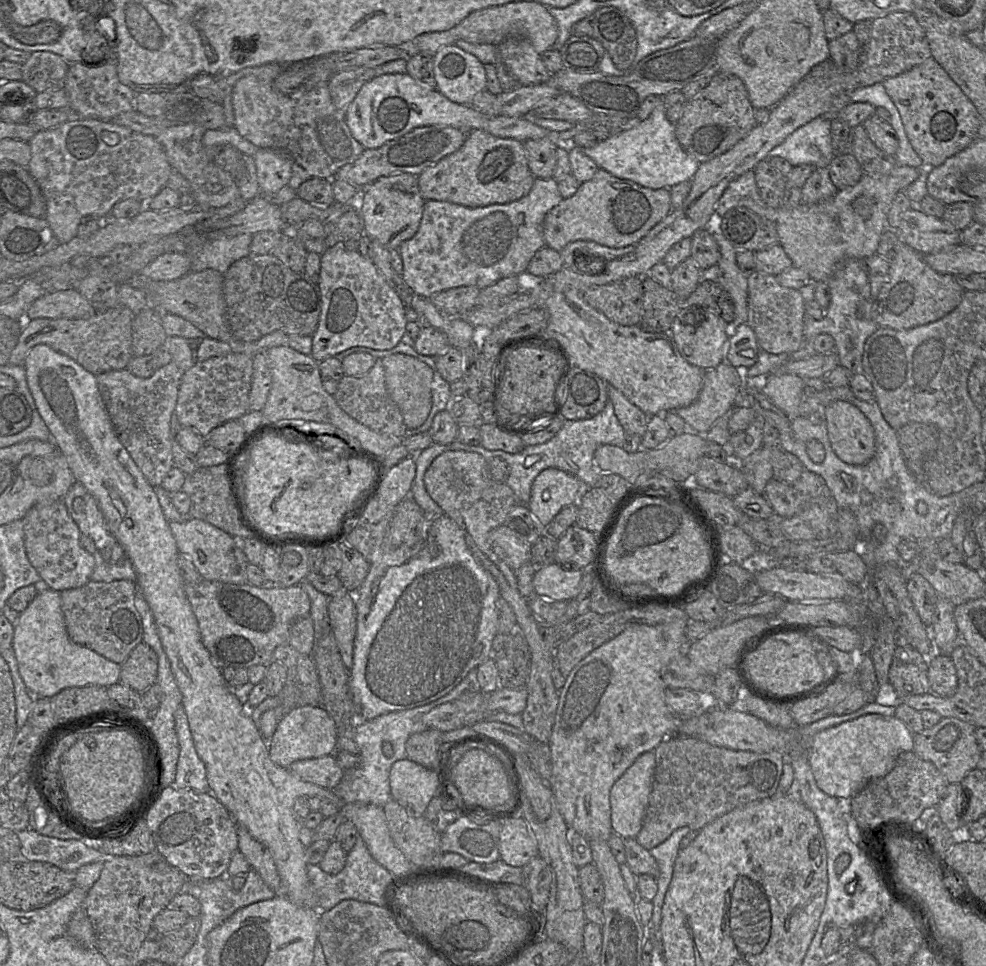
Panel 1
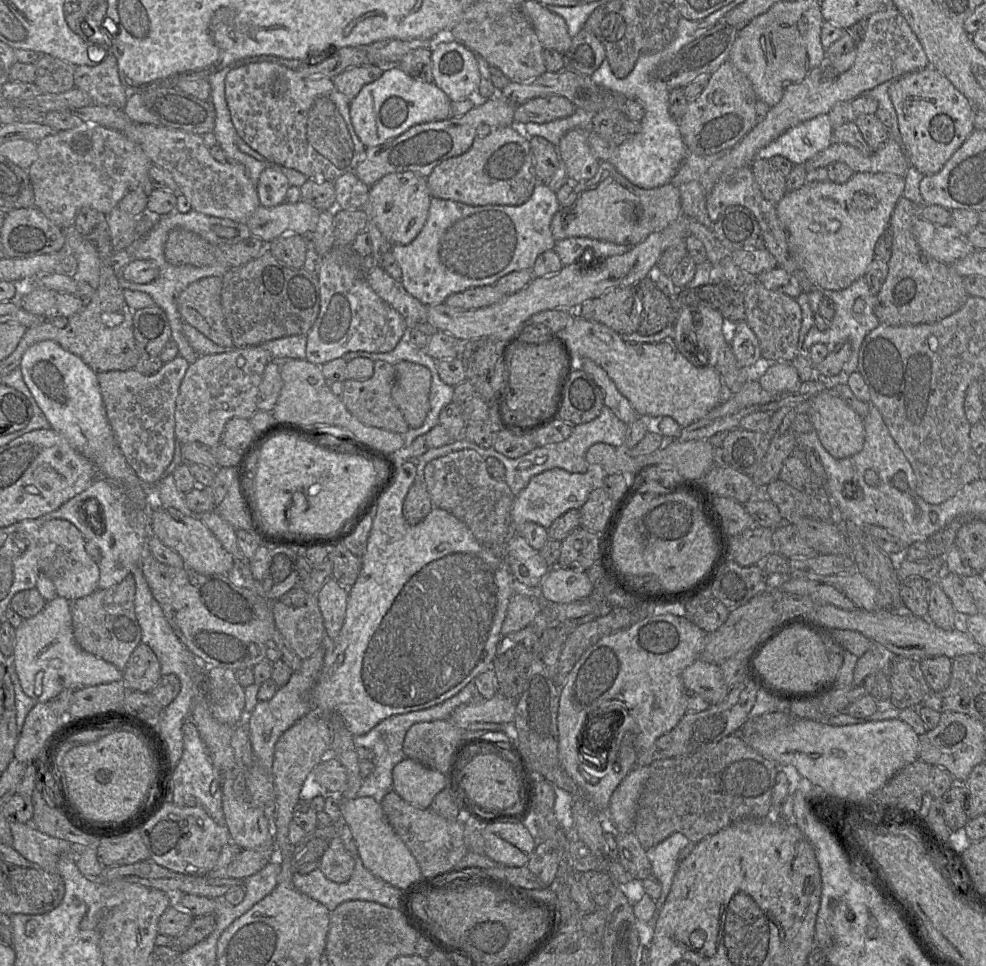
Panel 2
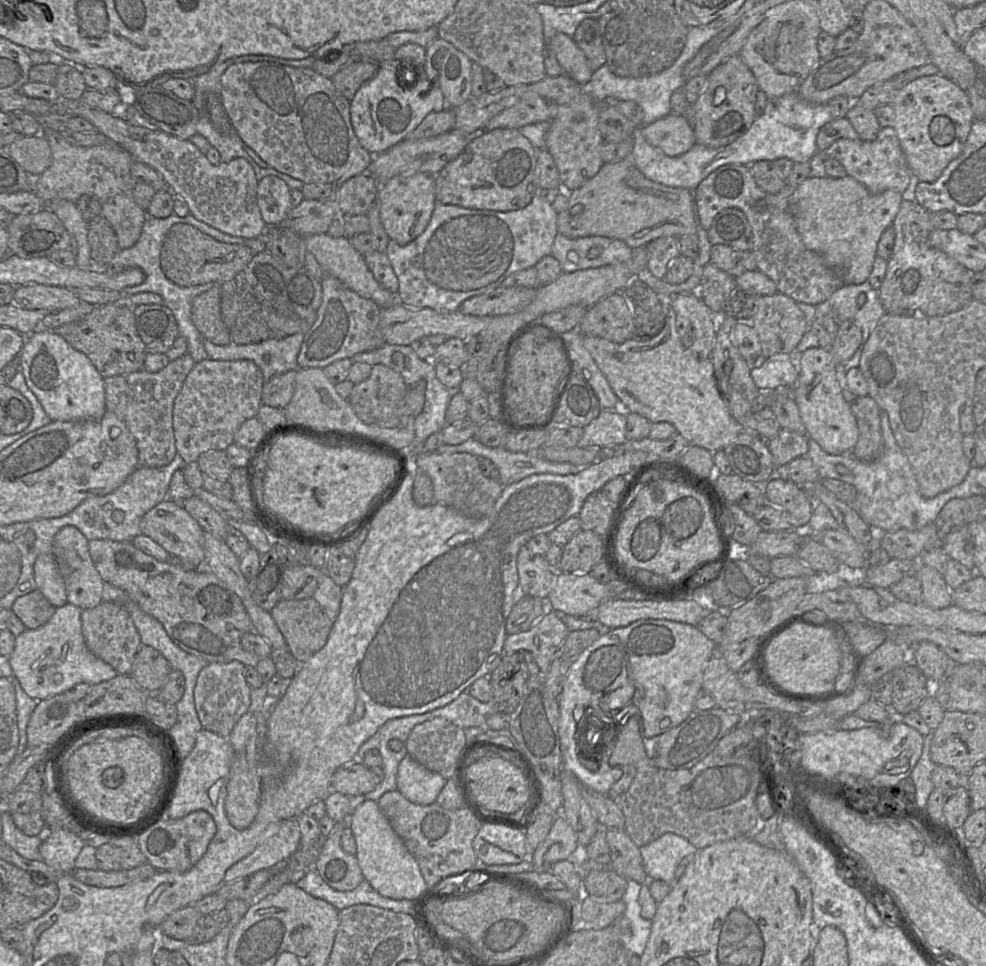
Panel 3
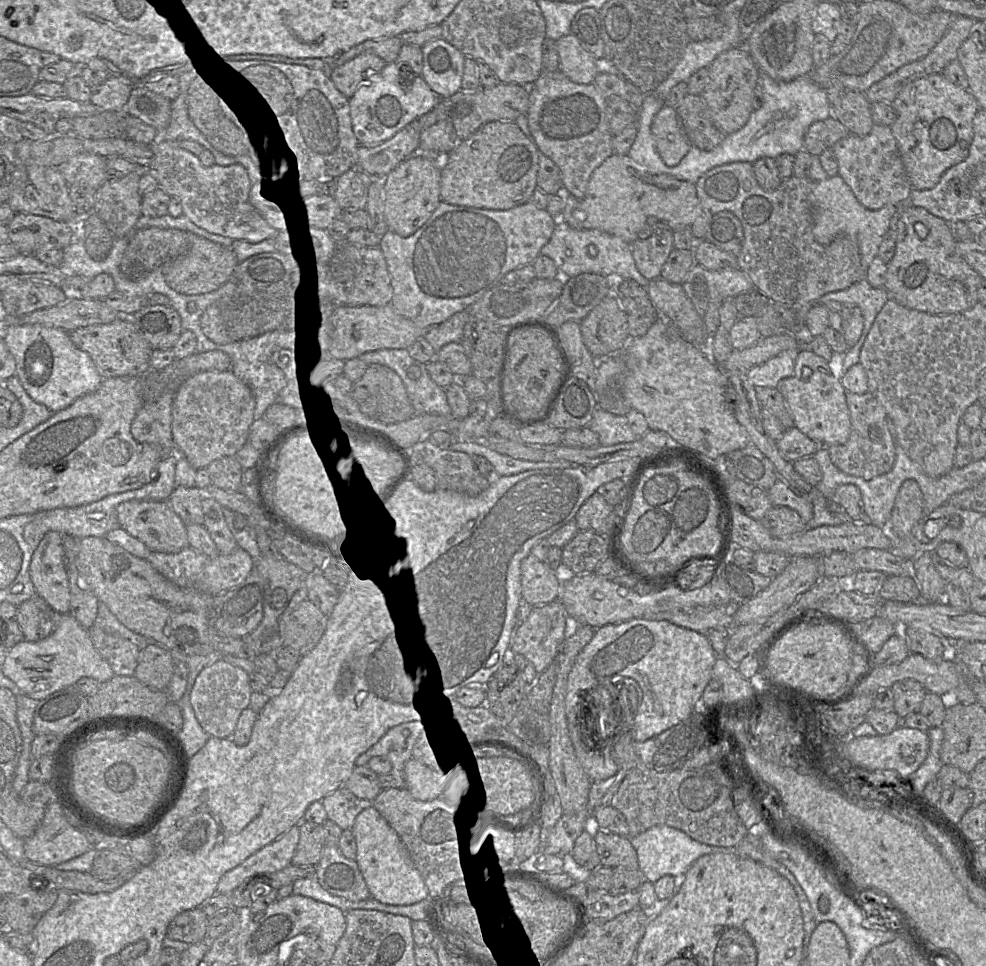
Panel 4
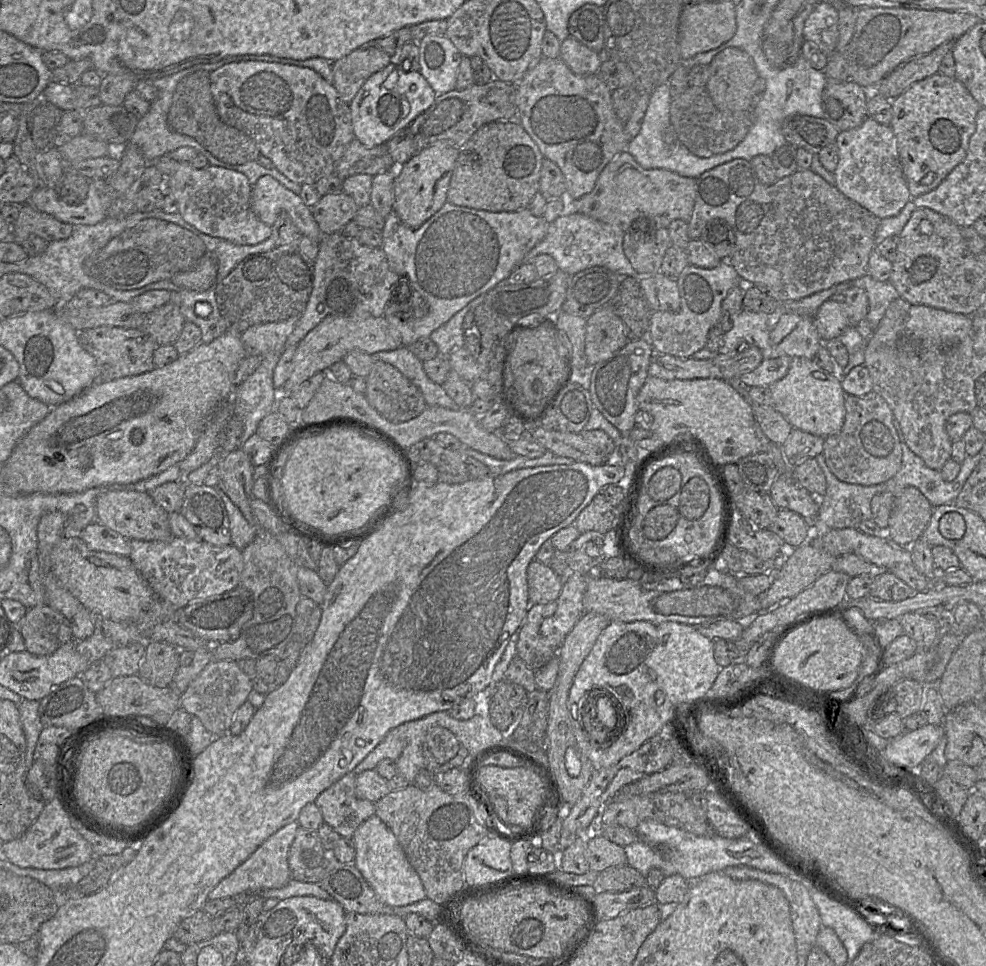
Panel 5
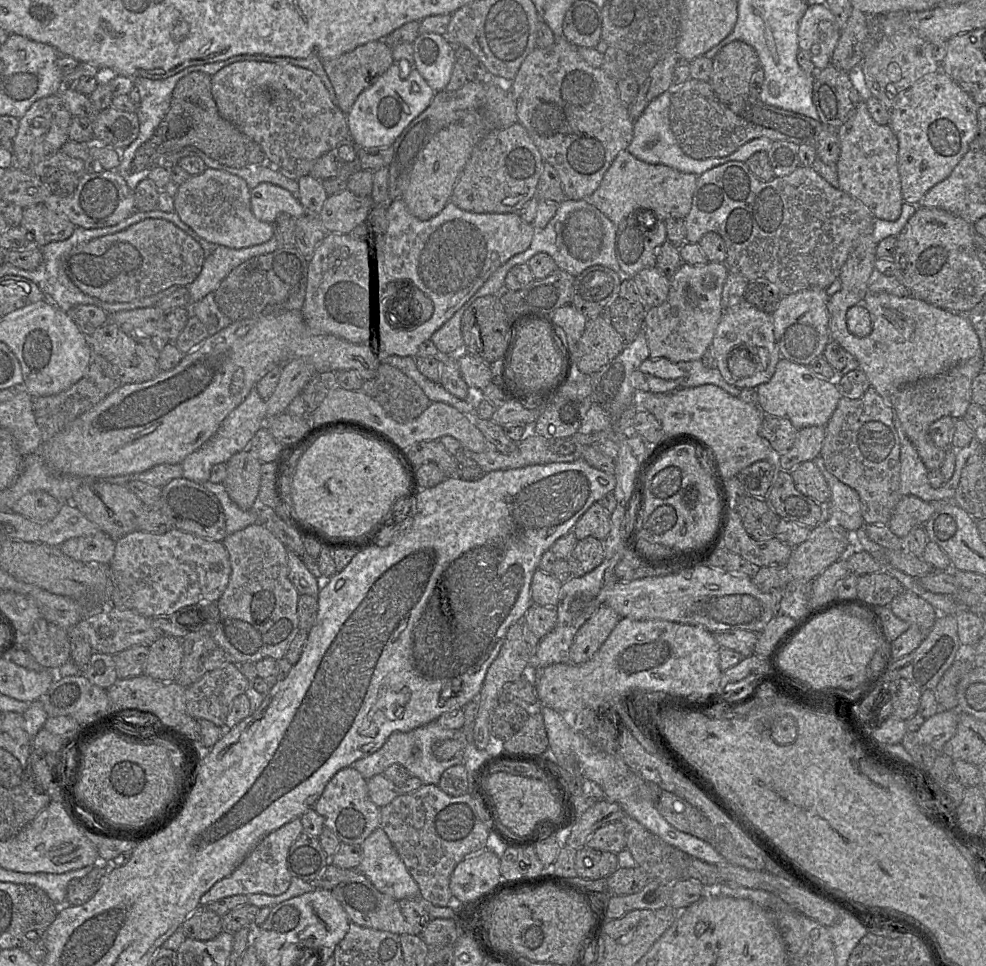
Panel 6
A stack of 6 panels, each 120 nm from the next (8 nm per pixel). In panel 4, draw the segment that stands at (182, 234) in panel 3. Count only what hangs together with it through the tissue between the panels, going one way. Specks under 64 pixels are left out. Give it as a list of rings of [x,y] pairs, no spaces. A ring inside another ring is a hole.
[[[188,232],[189,251],[161,265],[161,272],[167,284],[175,291],[186,294],[204,294],[218,290],[231,276],[239,264],[230,247],[212,242],[204,237]]]

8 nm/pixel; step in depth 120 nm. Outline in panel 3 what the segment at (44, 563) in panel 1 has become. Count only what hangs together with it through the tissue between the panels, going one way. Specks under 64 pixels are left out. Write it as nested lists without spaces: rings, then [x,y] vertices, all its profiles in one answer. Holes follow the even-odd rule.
[[[68,525],[57,532],[52,543],[52,554],[65,584],[67,601],[81,610],[92,609],[102,602],[104,583],[91,560],[88,542],[76,527]]]

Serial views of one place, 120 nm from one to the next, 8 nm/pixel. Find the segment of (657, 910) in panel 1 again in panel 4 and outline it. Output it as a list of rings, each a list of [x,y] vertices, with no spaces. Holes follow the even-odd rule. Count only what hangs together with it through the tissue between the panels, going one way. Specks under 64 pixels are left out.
[[[666,825],[651,827],[645,832],[630,838],[631,844],[637,853],[638,870],[643,874],[646,881],[653,884],[666,875],[672,876],[680,881],[689,867],[703,855],[734,852],[734,848],[710,846],[697,842],[686,833]]]

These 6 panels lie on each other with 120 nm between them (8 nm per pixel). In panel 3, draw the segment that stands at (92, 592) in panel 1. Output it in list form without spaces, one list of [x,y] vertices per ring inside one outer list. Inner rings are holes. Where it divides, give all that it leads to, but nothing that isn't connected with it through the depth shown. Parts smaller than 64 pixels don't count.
[[[102,601],[92,609],[82,610],[81,622],[87,648],[95,656],[110,664],[119,675],[130,675],[135,656],[142,643],[129,612],[119,604]]]

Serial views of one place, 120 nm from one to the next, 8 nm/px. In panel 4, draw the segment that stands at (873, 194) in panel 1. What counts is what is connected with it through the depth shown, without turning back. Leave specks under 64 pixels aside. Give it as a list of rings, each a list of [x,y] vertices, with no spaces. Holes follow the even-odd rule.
[[[840,176],[813,182],[810,203],[813,210],[812,231],[815,240],[822,245],[828,245],[840,236],[848,236],[855,240],[859,247],[865,278],[869,265],[878,255],[884,236],[892,227],[892,218],[897,212],[897,206],[889,204],[875,211],[865,208]]]

